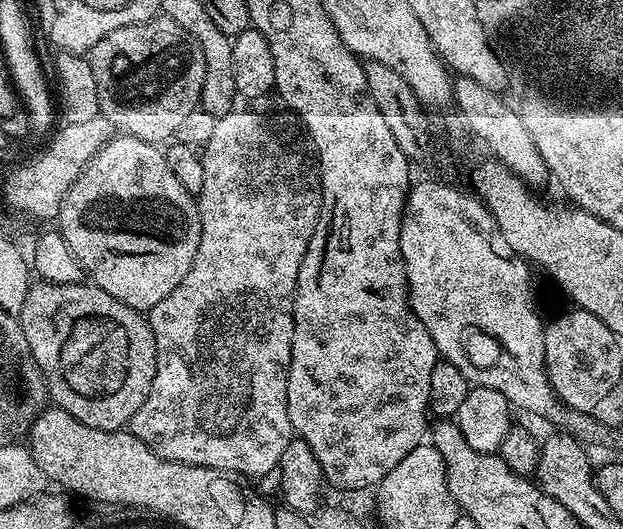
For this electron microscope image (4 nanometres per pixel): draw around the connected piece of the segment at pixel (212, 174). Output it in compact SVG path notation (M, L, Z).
M203 164L205 166L205 183L201 186L201 194L197 197L199 206L199 217L201 218L201 246L197 246L197 258L193 258L193 266L189 270L189 274L185 274L185 278L181 278L181 286L177 286L177 290L173 290L173 294L169 294L169 298L161 298L161 302L157 302L157 306L153 306L149 310L149 323L153 330L153 338L155 339L155 349L157 350L157 370L153 378L153 386L151 392L145 398L145 402L141 406L141 410L137 410L137 414L133 414L129 430L145 443L156 453L156 455L173 462L181 462L182 464L192 464L193 466L201 466L202 468L215 468L219 472L228 474L238 474L243 476L256 476L262 478L269 474L269 470L278 468L279 459L285 446L289 446L289 442L293 438L293 429L289 422L289 410L287 409L287 375L289 374L289 362L291 361L291 351L293 350L293 326L295 325L295 288L297 287L297 274L301 268L301 262L305 258L305 250L309 246L309 237L311 228L314 228L316 213L318 212L319 195L323 190L315 184L315 176L311 176L311 172L307 172L307 168L303 166L257 166L257 164Z

